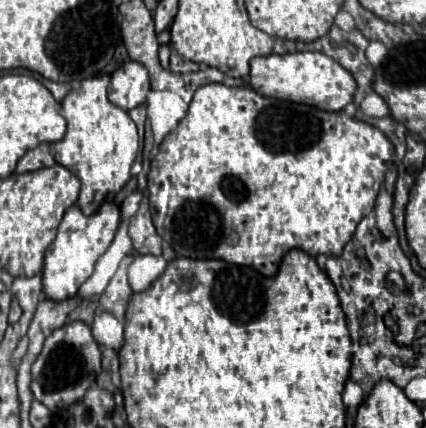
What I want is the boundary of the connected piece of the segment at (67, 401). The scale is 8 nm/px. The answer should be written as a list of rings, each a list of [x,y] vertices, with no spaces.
[[[69,322],[55,330],[47,340],[33,364],[33,384],[31,390],[39,402],[49,408],[71,406],[81,400],[83,394],[95,384],[101,374],[101,352],[91,336],[91,328],[85,322]]]

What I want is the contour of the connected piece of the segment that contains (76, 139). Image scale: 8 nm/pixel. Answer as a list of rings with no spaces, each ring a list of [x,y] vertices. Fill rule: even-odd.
[[[99,74],[99,76],[83,80],[77,90],[71,90],[63,98],[61,116],[67,120],[67,132],[63,140],[51,144],[51,154],[55,162],[69,168],[81,180],[81,194],[77,204],[85,216],[97,212],[103,200],[111,200],[127,184],[127,180],[131,178],[131,164],[135,162],[137,148],[139,148],[139,134],[137,134],[135,122],[129,118],[129,114],[123,108],[109,102],[107,86],[109,86],[109,74]]]

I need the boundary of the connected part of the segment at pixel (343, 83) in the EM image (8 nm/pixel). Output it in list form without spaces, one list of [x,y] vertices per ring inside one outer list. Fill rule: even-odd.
[[[295,52],[295,54],[271,54],[251,60],[251,88],[261,96],[291,100],[297,104],[311,104],[319,110],[337,112],[353,102],[355,78],[339,62],[331,60],[323,52]]]

